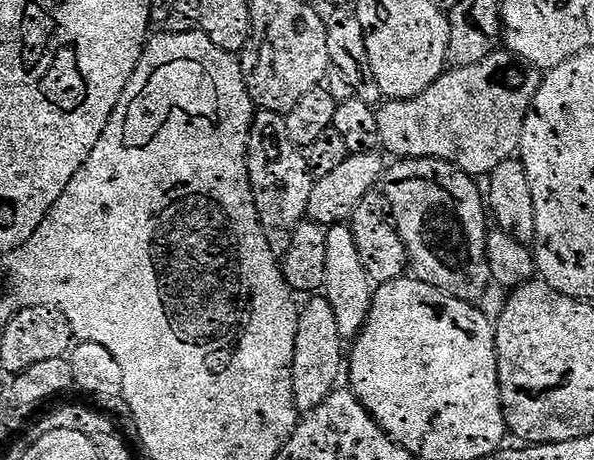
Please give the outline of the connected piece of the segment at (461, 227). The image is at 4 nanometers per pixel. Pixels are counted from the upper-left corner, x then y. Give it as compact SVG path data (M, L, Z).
M401 158L396 161L397 164L393 169L386 171L383 176L383 191L385 197L389 199L389 211L393 213L393 222L397 225L399 234L403 238L403 242L407 246L407 254L409 255L409 268L412 275L418 280L422 280L425 284L430 284L432 288L437 288L441 292L445 292L449 296L454 296L460 300L468 300L470 302L480 301L480 296L484 294L488 288L491 288L491 277L489 274L489 263L487 262L487 250L485 249L485 237L487 235L487 227L485 228L485 216L487 220L487 200L477 189L478 181L474 177L469 176L461 168L456 168L454 164L449 164L445 160L410 160Z

